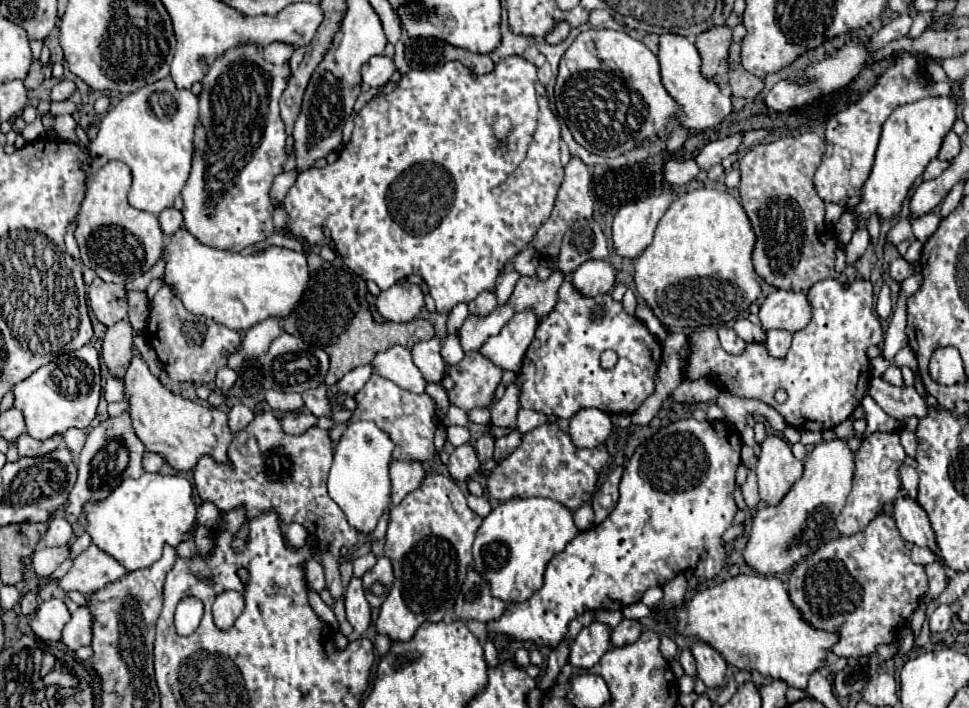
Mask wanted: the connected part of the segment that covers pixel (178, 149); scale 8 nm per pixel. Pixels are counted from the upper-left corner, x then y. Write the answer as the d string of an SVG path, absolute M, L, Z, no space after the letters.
M171 78L147 84L137 92L127 94L103 116L99 134L89 144L95 168L101 168L111 160L125 162L133 172L129 204L133 208L159 214L173 206L189 178L197 112L197 96L191 90L175 88Z

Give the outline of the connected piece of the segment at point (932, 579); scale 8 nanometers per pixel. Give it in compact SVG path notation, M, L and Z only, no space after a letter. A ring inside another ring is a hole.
M939 562L933 564L925 564L925 574L929 578L929 590L925 594L925 598L939 598L939 594L945 590L947 586L947 576L945 570Z

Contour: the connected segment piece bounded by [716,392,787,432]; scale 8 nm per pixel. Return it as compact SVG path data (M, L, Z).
M721 392L719 398L716 399L716 403L723 408L723 412L727 416L727 422L731 426L735 426L739 432L745 428L745 418L747 416L765 418L775 432L781 432L787 426L783 416L779 416L779 412L775 412L771 406L767 406L761 400L743 400L739 396L731 396L727 392Z

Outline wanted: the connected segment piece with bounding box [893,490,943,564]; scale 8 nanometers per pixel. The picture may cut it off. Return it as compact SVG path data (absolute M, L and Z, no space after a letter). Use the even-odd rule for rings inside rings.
M901 490L899 498L895 500L893 518L895 518L895 524L897 524L903 540L929 548L937 556L937 560L943 564L939 550L935 546L935 534L931 530L931 524L929 524L925 510L919 506L917 500L909 498L905 490Z

